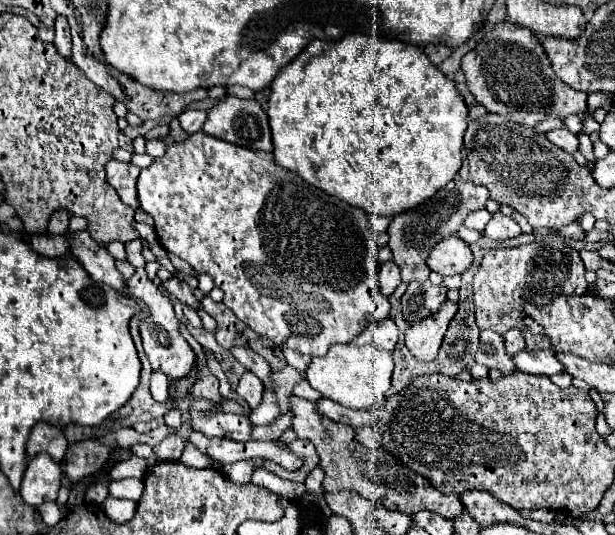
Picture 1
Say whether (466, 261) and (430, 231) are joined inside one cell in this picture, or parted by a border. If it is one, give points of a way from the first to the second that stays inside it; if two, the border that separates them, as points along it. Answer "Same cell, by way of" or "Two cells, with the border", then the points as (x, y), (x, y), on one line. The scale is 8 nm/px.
Two cells, with the border (431, 272), (428, 265), (426, 265), (426, 259), (432, 247), (456, 234)

